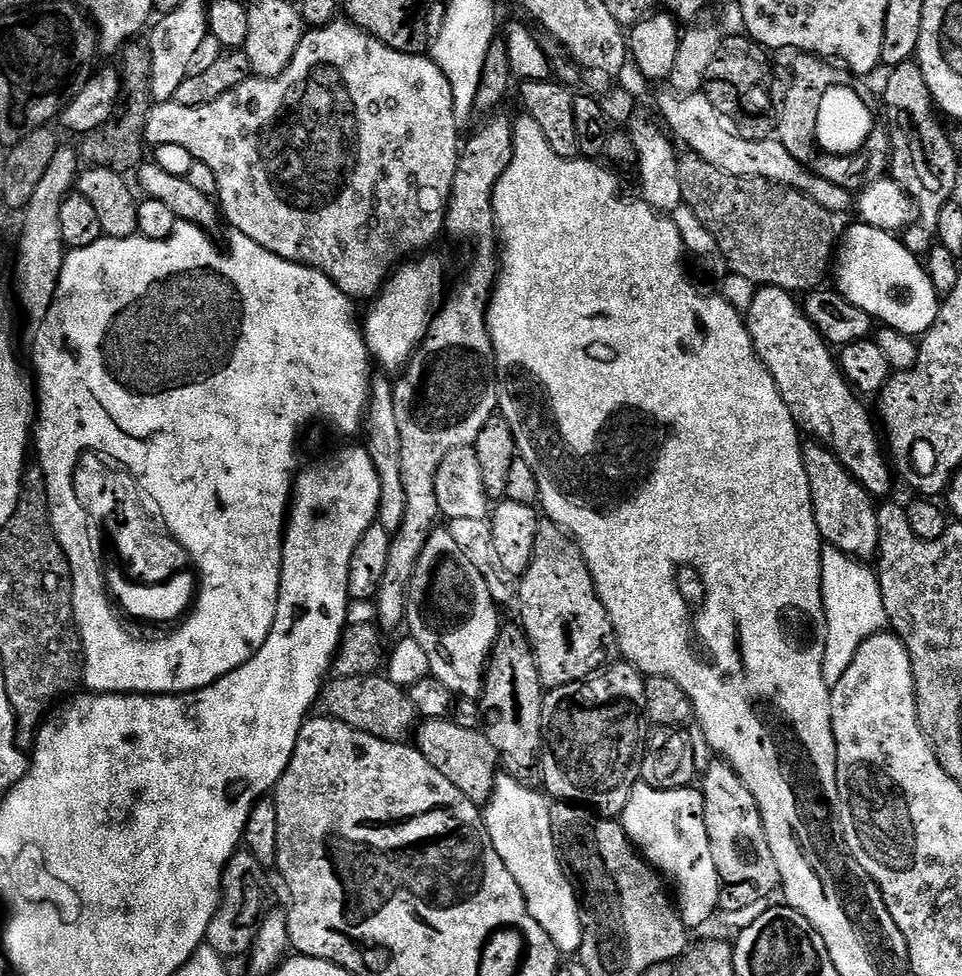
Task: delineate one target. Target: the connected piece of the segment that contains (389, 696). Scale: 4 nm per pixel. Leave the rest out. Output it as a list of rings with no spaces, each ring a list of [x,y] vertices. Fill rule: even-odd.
[[[384,674],[329,679],[321,691],[318,704],[328,711],[325,712],[327,719],[337,720],[354,730],[383,740],[407,741],[418,724],[418,713],[409,693]]]

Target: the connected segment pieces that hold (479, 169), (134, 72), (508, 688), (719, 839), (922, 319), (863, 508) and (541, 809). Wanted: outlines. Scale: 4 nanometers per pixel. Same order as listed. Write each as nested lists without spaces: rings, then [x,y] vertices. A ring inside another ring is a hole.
[[[489,115],[485,119],[488,121],[469,140],[467,137],[463,141],[458,166],[454,170],[454,186],[450,190],[448,213],[444,216],[444,232],[472,247],[472,261],[468,264],[468,273],[465,274],[464,281],[453,292],[451,289],[443,303],[435,309],[432,321],[428,324],[427,336],[417,346],[412,359],[404,365],[398,376],[400,381],[397,379],[392,389],[394,414],[398,418],[398,431],[402,433],[402,486],[406,489],[406,518],[402,518],[402,526],[394,533],[390,542],[386,575],[382,577],[382,586],[375,598],[376,620],[384,630],[403,629],[408,619],[408,587],[418,566],[422,546],[426,546],[430,534],[436,531],[441,519],[436,475],[438,466],[442,466],[442,458],[446,458],[450,450],[473,447],[482,426],[486,426],[486,422],[490,422],[490,418],[497,415],[500,406],[500,391],[496,385],[496,355],[488,333],[488,301],[492,298],[498,271],[498,237],[492,195],[498,178],[502,178],[502,174],[506,174],[506,166],[510,166],[514,123],[511,115],[500,115]]]
[[[133,42],[124,45],[118,61],[121,76],[124,77],[122,111],[115,118],[83,137],[78,152],[85,165],[94,168],[112,168],[115,172],[127,173],[127,168],[139,169],[145,163],[144,119],[154,106],[152,99],[152,50],[147,43]],[[124,56],[124,57],[123,57]],[[124,112],[124,113],[123,113]]]
[[[505,623],[496,636],[496,644],[492,648],[490,663],[486,669],[484,682],[484,695],[482,697],[483,727],[482,731],[488,737],[490,746],[494,746],[497,757],[504,760],[512,768],[537,767],[541,759],[542,733],[544,723],[542,722],[542,710],[544,709],[544,698],[546,689],[540,681],[540,671],[536,665],[536,655],[532,652],[532,643],[528,641],[528,635],[524,633],[519,623]]]
[[[716,758],[703,771],[698,788],[704,798],[710,854],[714,854],[714,866],[718,866],[722,885],[720,908],[724,912],[745,910],[746,906],[771,897],[774,890],[777,891],[780,875],[774,854],[770,854],[770,842],[766,842],[766,826],[762,822],[758,802],[754,794],[750,794],[746,782],[742,782],[727,760]]]
[[[863,222],[855,223],[849,226],[845,236],[843,233],[844,249],[841,247],[838,252],[838,260],[844,263],[840,268],[839,291],[854,306],[866,310],[866,314],[871,316],[873,321],[898,330],[904,336],[923,337],[925,332],[935,326],[942,303],[942,297],[934,290],[934,282],[930,282],[927,267],[917,253],[906,247],[899,235]]]
[[[820,442],[811,443],[804,444],[804,465],[806,466],[806,478],[810,480],[814,518],[818,522],[821,541],[842,550],[847,556],[855,556],[861,562],[867,561],[869,559],[867,556],[875,557],[880,550],[880,527],[876,517],[877,505],[874,503],[873,496],[840,465],[831,448]]]
[[[497,775],[496,785],[487,804],[482,808],[482,819],[498,858],[506,862],[506,870],[514,874],[514,882],[528,899],[533,918],[550,934],[561,954],[579,953],[584,927],[580,921],[582,904],[573,881],[564,872],[554,846],[550,830],[550,800],[543,791],[535,792],[512,776]]]

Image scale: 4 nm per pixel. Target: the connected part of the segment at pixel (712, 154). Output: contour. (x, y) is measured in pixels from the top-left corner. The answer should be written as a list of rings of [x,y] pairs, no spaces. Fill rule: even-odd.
[[[665,90],[660,96],[660,112],[664,115],[663,123],[667,131],[681,145],[688,144],[684,145],[687,151],[695,152],[701,159],[710,163],[711,166],[716,166],[718,170],[725,171],[726,174],[761,176],[762,179],[796,188],[833,214],[846,211],[851,204],[853,207],[854,196],[851,191],[816,176],[802,162],[794,158],[777,138],[747,140],[738,135],[732,121],[721,114],[706,95],[677,94],[671,90]]]

